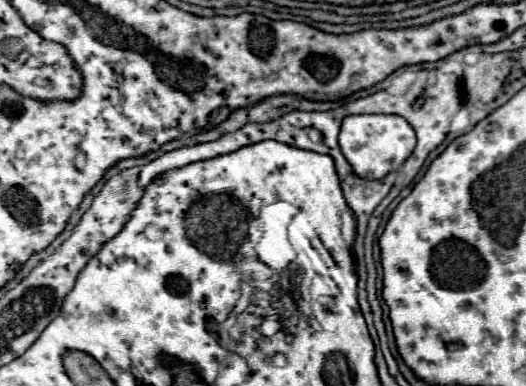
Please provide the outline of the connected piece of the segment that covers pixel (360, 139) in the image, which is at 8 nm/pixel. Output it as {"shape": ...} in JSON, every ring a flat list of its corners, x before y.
{"shape":[[348,115,342,121,340,149,358,177,382,179,390,171,396,171,412,155,414,147,414,129,400,115]]}

